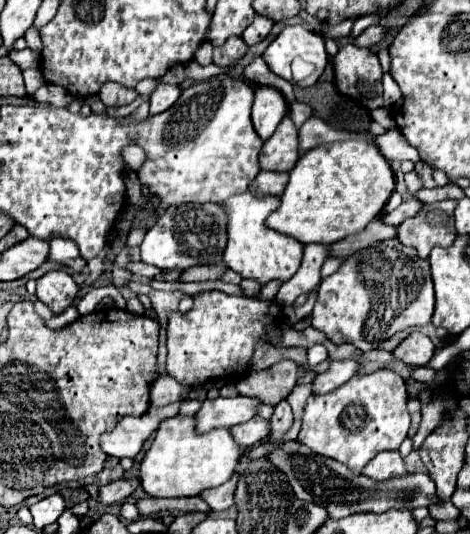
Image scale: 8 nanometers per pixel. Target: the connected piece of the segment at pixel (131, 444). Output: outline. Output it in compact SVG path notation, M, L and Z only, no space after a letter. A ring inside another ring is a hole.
M179 401L165 407L153 407L139 417L123 417L113 431L101 437L101 449L107 455L119 457L119 459L135 457L143 449L143 443L157 429L157 425L163 419L177 415L177 411L179 411Z

